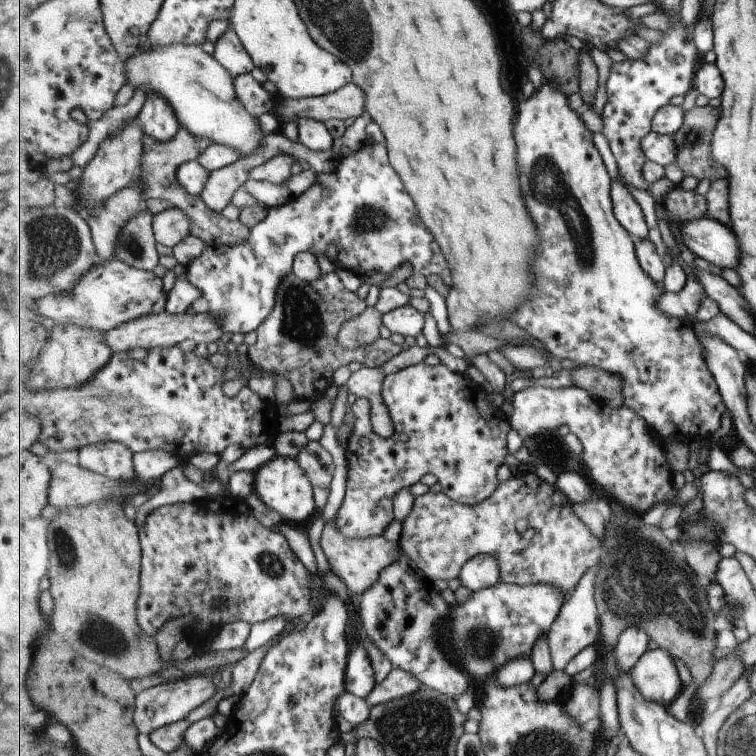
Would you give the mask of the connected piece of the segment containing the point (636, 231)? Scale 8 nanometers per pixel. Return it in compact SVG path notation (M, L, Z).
M613 180L612 200L616 218L621 225L637 240L649 238L649 226L645 220L645 212L639 206L639 202L633 198L633 194L621 184Z

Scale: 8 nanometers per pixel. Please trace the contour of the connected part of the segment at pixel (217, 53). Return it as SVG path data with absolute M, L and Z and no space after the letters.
M233 28L224 33L214 47L214 58L229 70L234 78L253 72L253 68L256 68L253 58L247 53Z

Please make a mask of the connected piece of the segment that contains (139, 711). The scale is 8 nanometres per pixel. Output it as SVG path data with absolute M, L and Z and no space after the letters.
M194 674L179 681L162 683L137 694L135 721L140 733L150 736L155 730L185 720L189 712L205 704L215 694L217 688L213 686L211 680L212 677Z

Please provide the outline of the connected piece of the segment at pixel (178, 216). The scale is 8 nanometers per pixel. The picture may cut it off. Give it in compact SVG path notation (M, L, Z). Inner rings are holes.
M178 207L154 216L154 236L157 243L172 247L189 234L191 234L190 217Z

